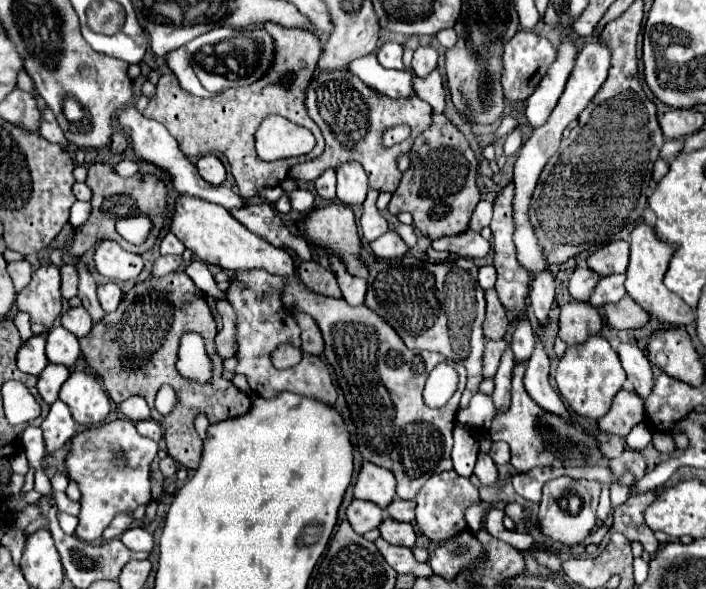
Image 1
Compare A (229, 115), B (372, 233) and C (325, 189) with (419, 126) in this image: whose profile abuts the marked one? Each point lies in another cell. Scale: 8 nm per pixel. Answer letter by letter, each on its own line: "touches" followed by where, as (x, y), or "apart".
A: touches (313, 120)
B: touches (375, 188)
C: touches (321, 173)

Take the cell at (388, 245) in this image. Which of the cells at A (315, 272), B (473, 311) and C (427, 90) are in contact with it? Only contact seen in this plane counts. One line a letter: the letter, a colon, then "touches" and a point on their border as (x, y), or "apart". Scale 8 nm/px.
A: apart
B: touches (391, 258)
C: apart

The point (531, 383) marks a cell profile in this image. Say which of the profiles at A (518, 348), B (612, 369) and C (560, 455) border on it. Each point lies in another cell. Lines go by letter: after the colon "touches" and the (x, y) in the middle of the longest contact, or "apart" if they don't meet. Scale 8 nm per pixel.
A: touches (532, 350)
B: touches (564, 401)
C: touches (537, 402)

